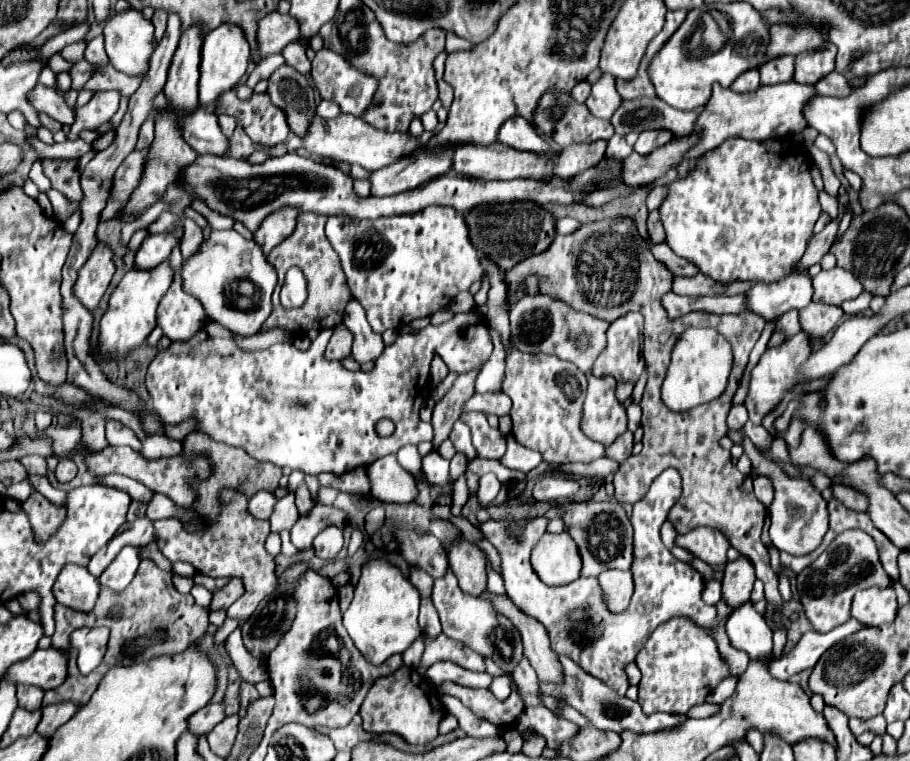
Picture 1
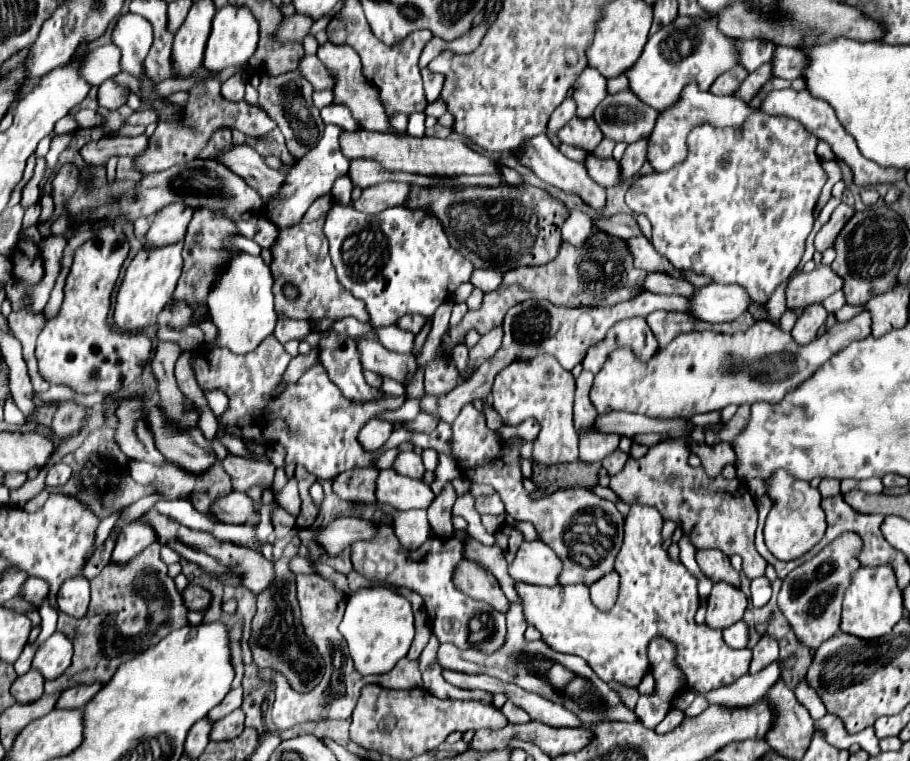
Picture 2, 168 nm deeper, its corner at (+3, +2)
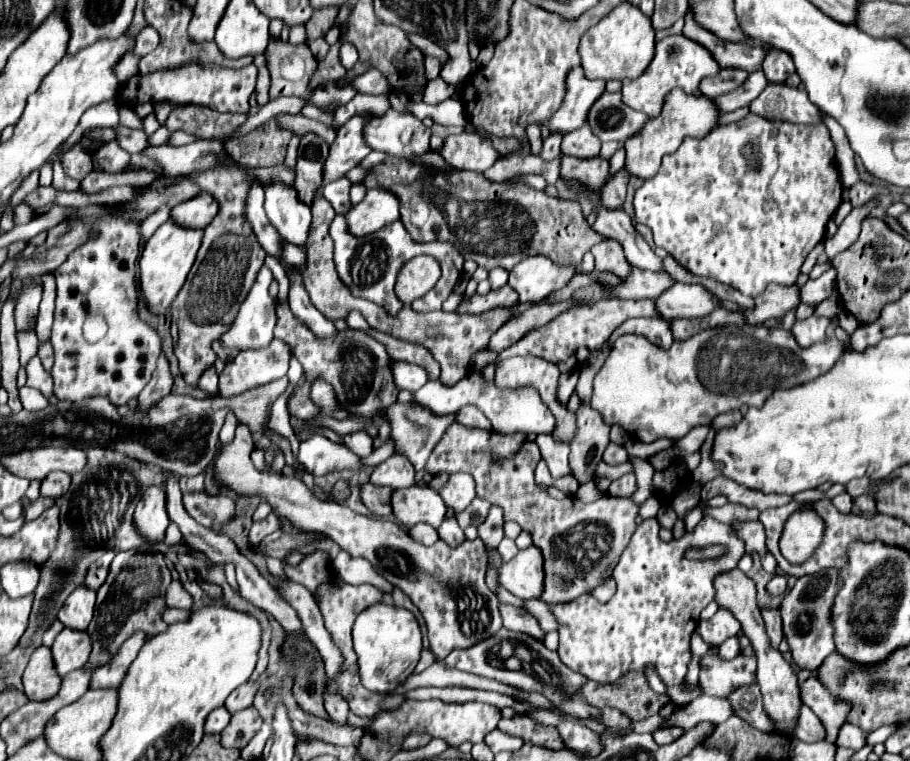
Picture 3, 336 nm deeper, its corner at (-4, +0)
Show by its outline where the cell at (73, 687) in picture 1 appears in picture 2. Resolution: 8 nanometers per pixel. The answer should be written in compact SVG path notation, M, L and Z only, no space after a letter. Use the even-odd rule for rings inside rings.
M152 543L136 559L126 565L106 565L92 581L92 601L82 619L58 615L58 631L62 631L74 645L72 665L54 681L46 681L44 693L52 695L76 685L108 683L120 663L140 655L158 645L174 629L188 625L186 601L166 573L160 559L160 545ZM98 601L98 603L96 603Z

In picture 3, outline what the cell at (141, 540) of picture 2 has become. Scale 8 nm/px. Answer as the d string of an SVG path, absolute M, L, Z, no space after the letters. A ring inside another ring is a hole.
M151 485L141 495L135 509L135 527L137 531L149 539L151 543L159 543L165 537L165 529L169 525L167 509L165 509L165 487Z

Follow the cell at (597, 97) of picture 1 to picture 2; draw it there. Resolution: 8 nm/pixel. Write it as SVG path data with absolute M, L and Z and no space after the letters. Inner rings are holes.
M588 67L580 73L580 77L574 83L574 101L578 105L576 115L578 117L592 117L594 107L602 103L602 99L608 95L606 91L606 77L594 71L594 67Z

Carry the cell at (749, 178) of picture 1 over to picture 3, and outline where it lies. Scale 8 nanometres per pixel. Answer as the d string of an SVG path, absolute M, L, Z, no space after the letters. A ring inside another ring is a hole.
M749 113L745 119L741 119L741 123L713 127L701 139L687 137L673 155L665 155L659 173L655 177L647 179L635 193L635 221L645 223L653 231L655 245L665 249L681 267L689 269L693 275L709 277L709 279L719 281L723 285L735 287L743 295L757 297L771 283L779 283L779 285L793 285L795 283L795 279L799 275L799 269L801 269L803 261L807 259L809 251L817 243L823 241L825 225L835 215L837 207L841 205L841 195L843 195L843 185L841 185L841 179L839 179L839 171L837 171L835 145L831 141L829 129L825 125L795 125L795 123L789 123L789 121L767 121L759 115Z

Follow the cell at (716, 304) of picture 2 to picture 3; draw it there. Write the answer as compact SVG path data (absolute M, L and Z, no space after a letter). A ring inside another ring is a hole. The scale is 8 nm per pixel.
M673 283L661 297L655 299L655 309L665 319L683 319L683 317L705 317L711 311L719 309L719 299L715 299L701 285L683 285Z

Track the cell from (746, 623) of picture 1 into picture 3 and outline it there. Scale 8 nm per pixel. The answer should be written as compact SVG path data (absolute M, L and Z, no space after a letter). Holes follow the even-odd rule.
M731 637L723 645L719 645L719 657L721 659L733 659L737 655L739 655L739 639L737 637Z

